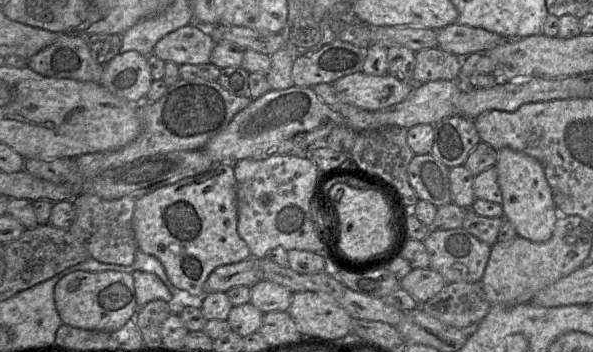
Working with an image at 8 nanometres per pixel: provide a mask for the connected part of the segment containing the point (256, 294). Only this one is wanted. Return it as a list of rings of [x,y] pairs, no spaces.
[[[267,280],[250,287],[250,303],[261,312],[286,312],[291,304],[293,292],[288,288]]]

